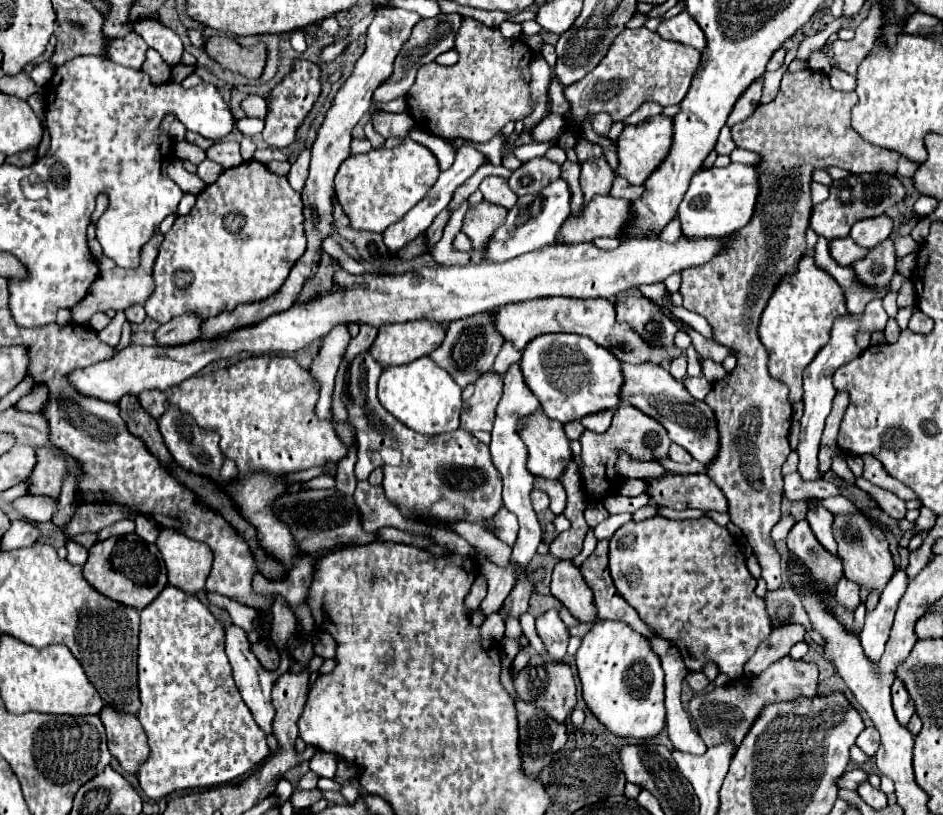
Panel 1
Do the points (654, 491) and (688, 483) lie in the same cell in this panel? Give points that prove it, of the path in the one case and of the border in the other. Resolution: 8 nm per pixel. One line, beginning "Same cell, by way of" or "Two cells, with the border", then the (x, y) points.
Same cell, by way of (655, 489)

